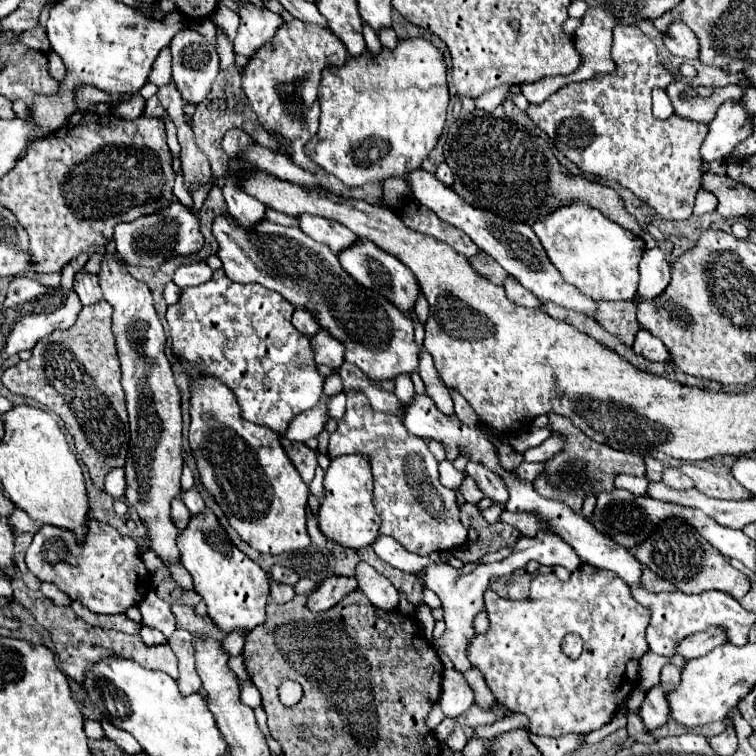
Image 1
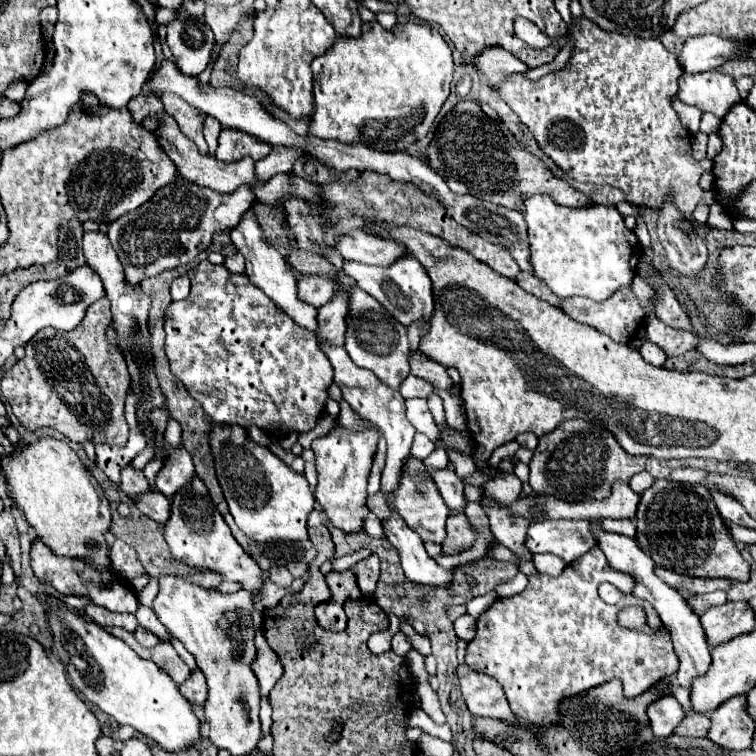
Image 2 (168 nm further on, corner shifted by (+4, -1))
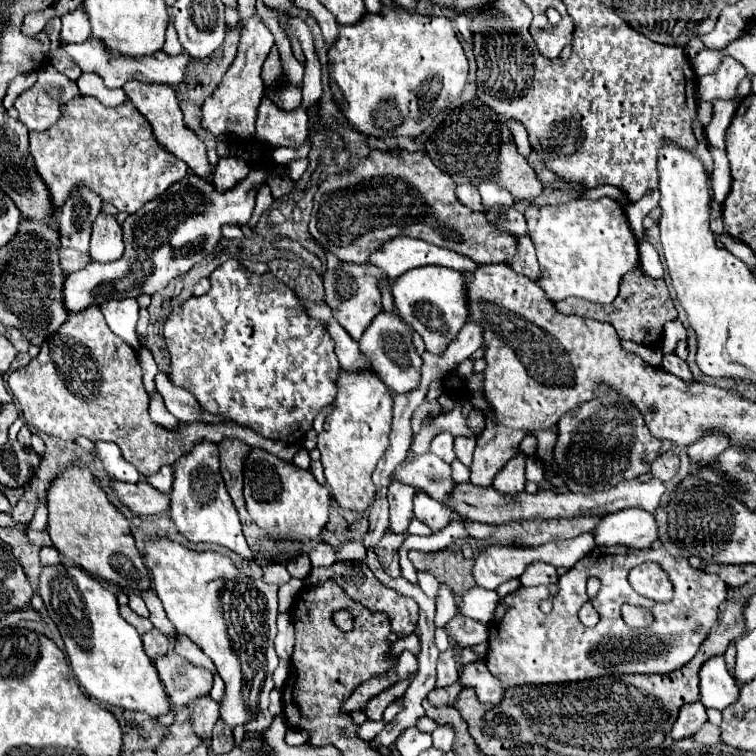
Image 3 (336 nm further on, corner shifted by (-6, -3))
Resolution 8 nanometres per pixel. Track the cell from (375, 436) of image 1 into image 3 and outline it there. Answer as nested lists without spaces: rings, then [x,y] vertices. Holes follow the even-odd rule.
[[[418,492],[418,494],[414,496],[414,514],[416,514],[416,518],[418,518],[420,522],[424,522],[432,532],[440,532],[442,528],[446,528],[446,526],[452,522],[452,514],[454,514],[454,512],[452,512],[446,504],[430,498],[428,494]]]

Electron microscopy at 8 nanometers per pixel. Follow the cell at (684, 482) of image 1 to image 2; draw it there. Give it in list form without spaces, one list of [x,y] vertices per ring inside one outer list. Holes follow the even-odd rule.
[[[678,468],[670,474],[670,480],[676,482],[684,482],[684,484],[700,484],[704,482],[704,478],[708,476],[708,472],[704,468]]]

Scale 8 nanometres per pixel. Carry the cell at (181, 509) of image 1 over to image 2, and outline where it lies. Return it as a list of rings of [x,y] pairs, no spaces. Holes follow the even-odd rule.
[[[148,490],[148,492],[142,492],[142,494],[136,494],[132,498],[132,502],[136,504],[138,510],[142,510],[142,514],[146,514],[148,518],[164,524],[170,516],[170,500],[160,494],[158,490]]]

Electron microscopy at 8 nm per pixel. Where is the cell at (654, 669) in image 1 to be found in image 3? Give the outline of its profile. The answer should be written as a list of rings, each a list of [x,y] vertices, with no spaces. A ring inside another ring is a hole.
[[[722,656],[708,658],[700,670],[700,702],[706,708],[724,710],[738,698],[738,686],[728,674]]]

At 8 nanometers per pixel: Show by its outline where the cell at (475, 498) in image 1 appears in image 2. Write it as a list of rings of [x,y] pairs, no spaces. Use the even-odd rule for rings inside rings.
[[[428,468],[428,472],[430,472],[442,500],[446,502],[446,506],[450,510],[462,510],[464,508],[464,498],[462,498],[464,484],[462,484],[462,480],[448,468],[444,468],[444,470]]]

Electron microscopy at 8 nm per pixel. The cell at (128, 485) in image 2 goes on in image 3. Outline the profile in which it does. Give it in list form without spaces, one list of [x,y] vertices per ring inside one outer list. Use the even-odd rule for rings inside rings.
[[[88,306],[82,314],[72,314],[46,342],[40,354],[28,366],[16,370],[8,378],[8,386],[22,406],[28,426],[34,430],[74,442],[78,436],[90,440],[116,442],[124,458],[138,468],[142,478],[158,474],[160,466],[174,464],[186,456],[196,442],[218,443],[223,438],[236,438],[253,448],[262,448],[286,461],[299,450],[295,445],[283,445],[280,440],[264,438],[253,430],[234,422],[219,424],[182,424],[178,434],[156,426],[148,416],[150,398],[142,384],[142,368],[136,354],[106,326],[102,308]]]

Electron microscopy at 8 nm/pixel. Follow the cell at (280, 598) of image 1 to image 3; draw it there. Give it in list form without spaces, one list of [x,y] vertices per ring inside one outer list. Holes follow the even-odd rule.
[[[308,556],[296,558],[296,560],[294,560],[290,566],[286,566],[286,568],[288,568],[288,572],[290,572],[292,578],[300,578],[300,580],[304,580],[304,578],[310,574],[310,570],[312,570]]]

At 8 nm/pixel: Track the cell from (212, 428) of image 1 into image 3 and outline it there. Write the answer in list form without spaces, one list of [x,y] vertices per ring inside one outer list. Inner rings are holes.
[[[252,448],[244,468],[244,498],[250,518],[272,534],[304,534],[318,538],[328,522],[332,496],[326,486],[320,486],[310,470],[302,470],[262,448]]]

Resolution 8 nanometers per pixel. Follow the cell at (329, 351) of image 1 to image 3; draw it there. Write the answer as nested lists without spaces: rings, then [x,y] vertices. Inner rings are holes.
[[[332,254],[328,258],[328,270],[324,274],[324,288],[326,288],[326,304],[332,308],[338,324],[354,338],[360,340],[372,318],[382,310],[380,292],[378,292],[378,278],[384,272],[372,264],[342,264],[336,262]]]

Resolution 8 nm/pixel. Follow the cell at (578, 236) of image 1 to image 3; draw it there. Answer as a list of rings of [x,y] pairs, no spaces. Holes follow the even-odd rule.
[[[612,198],[570,200],[554,206],[524,206],[528,234],[542,268],[540,288],[552,302],[578,296],[610,304],[618,296],[624,274],[638,268],[638,238],[630,230],[624,208]]]

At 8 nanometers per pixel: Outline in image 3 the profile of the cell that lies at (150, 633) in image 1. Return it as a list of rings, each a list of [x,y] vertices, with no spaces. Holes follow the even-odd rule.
[[[152,628],[150,632],[146,632],[146,634],[142,636],[142,642],[144,642],[146,654],[148,654],[152,660],[158,658],[160,654],[166,654],[166,652],[170,650],[170,640],[168,640],[160,630],[156,630],[156,628]]]

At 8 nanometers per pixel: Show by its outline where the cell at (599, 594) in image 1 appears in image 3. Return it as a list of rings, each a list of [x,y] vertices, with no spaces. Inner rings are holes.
[[[624,546],[594,548],[558,578],[556,594],[552,594],[548,586],[520,586],[498,602],[494,618],[488,624],[490,638],[486,666],[504,688],[578,682],[608,674],[666,674],[684,666],[698,652],[708,630],[718,622],[718,606],[726,600],[726,592],[728,588],[718,576],[692,568],[688,560],[674,560],[662,546],[654,550],[632,550]],[[604,558],[608,558],[610,564],[600,564]],[[644,562],[658,562],[670,580],[678,578],[670,602],[654,602],[634,592],[628,584],[628,572]],[[590,576],[602,582],[596,598],[586,594],[586,580]],[[544,600],[552,602],[552,612],[548,614],[540,610],[540,602]],[[586,602],[590,602],[600,614],[600,622],[594,628],[586,628],[578,618],[578,610]],[[622,604],[652,610],[656,618],[654,626],[650,626],[650,630],[628,628],[620,616]]]

